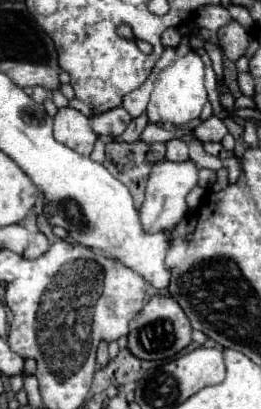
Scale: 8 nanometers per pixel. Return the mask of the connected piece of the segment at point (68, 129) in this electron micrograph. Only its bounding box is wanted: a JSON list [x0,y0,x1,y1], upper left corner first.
[53,108,97,156]

